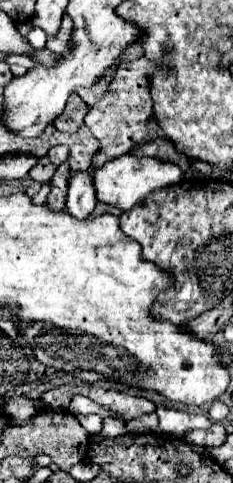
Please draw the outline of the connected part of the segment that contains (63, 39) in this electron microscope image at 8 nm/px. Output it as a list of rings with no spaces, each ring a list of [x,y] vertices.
[[[68,16],[62,18],[62,26],[60,26],[60,32],[58,32],[58,38],[54,40],[48,40],[48,48],[56,54],[64,54],[68,52],[68,46],[70,46],[70,40],[72,40],[72,20]]]

